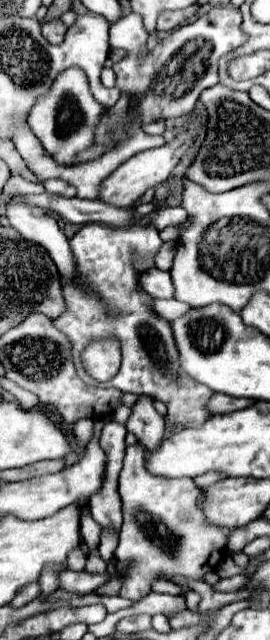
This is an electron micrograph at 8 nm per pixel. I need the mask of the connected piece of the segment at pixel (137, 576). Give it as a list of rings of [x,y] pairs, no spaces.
[[[129,445],[119,473],[123,527],[115,559],[129,565],[119,595],[131,601],[149,595],[151,583],[161,577],[203,579],[205,573],[217,571],[231,533],[231,529],[205,525],[203,513],[197,507],[197,485],[193,479],[163,479],[149,475],[145,471],[145,453],[145,445]]]

